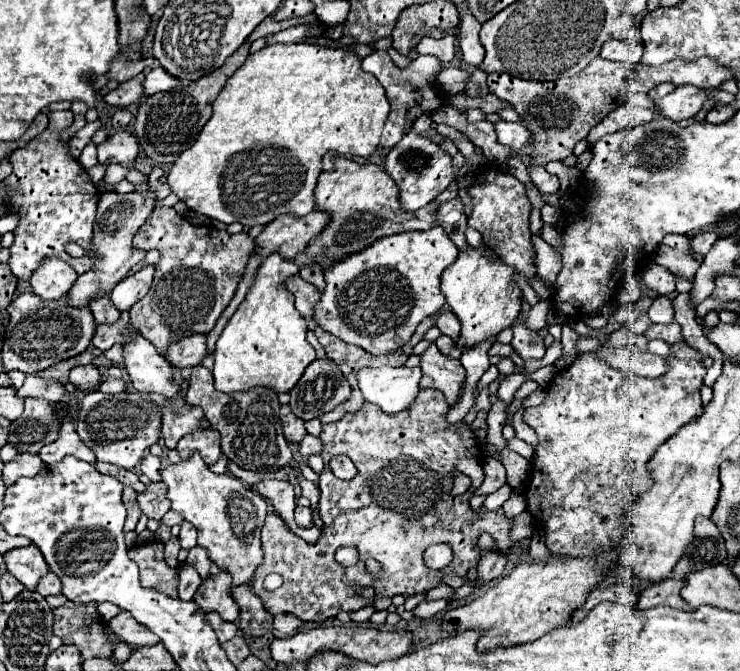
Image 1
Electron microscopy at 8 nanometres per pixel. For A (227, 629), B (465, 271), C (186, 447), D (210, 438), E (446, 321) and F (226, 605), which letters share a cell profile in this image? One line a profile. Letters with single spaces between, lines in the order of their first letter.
A
B
C D
E
F

